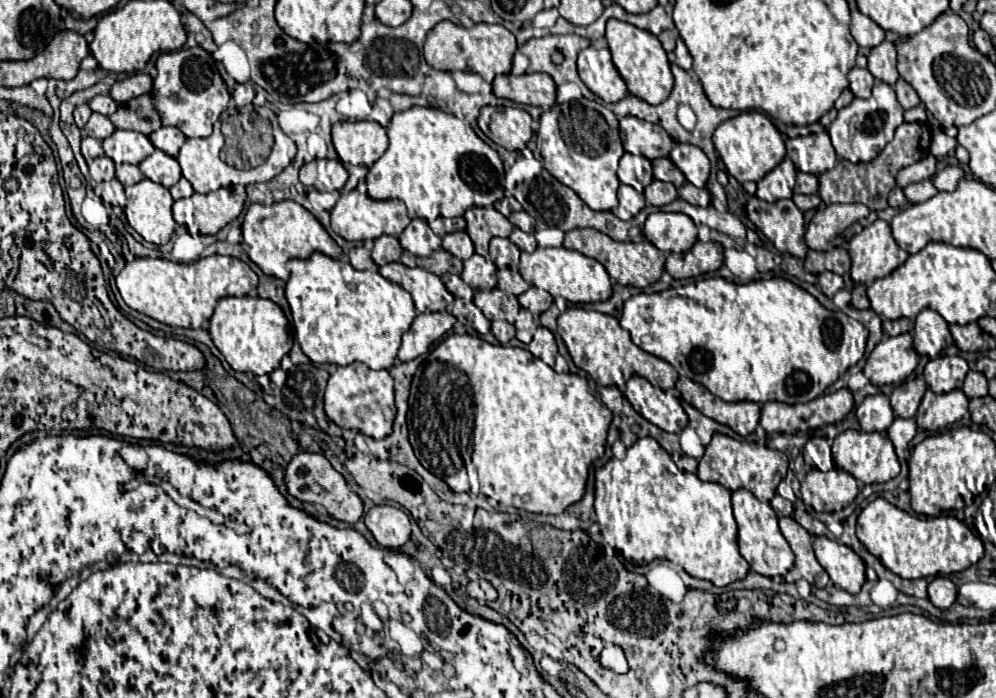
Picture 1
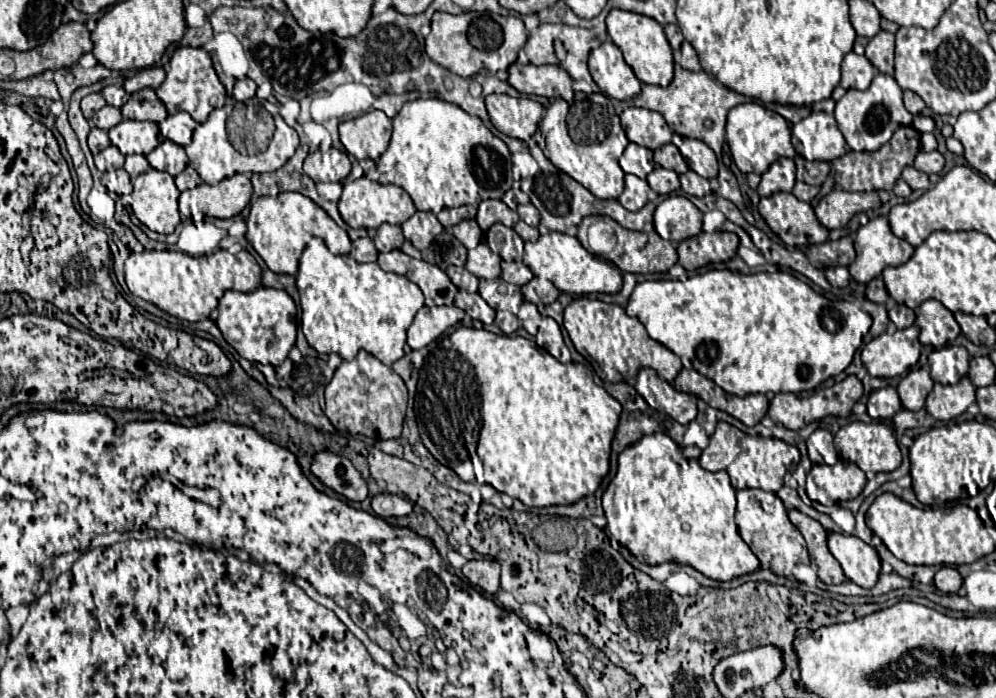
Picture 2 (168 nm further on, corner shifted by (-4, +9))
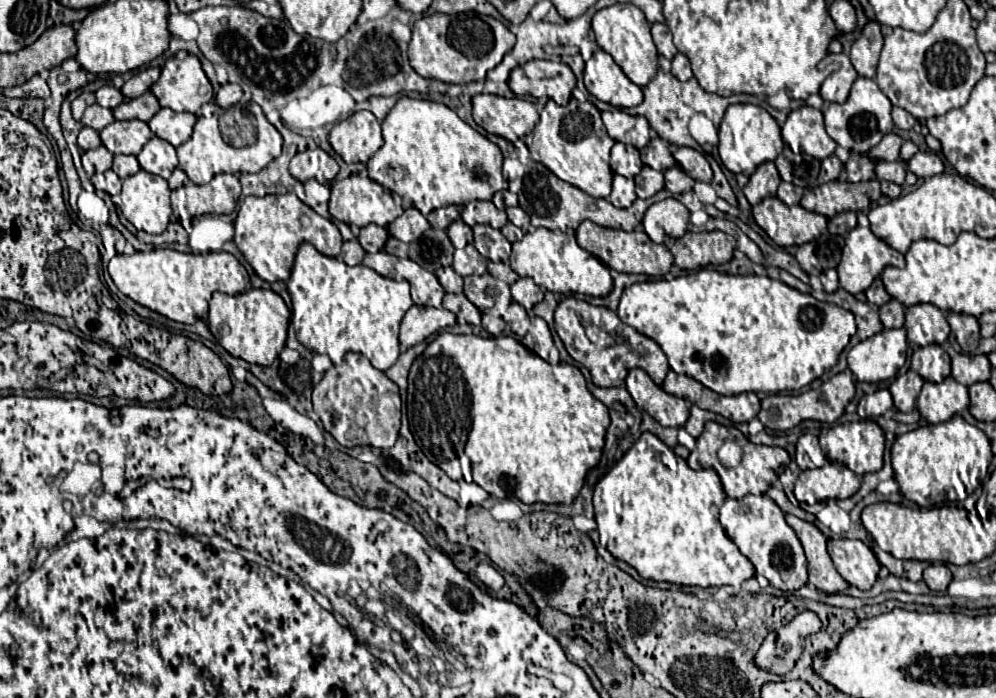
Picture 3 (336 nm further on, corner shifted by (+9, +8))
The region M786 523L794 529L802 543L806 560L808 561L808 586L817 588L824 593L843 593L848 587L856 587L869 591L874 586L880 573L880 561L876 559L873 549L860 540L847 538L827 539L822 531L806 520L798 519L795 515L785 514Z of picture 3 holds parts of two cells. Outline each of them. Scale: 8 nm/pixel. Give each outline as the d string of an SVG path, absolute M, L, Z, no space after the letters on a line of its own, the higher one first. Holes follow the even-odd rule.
M785 514L785 519L802 543L808 561L808 586L826 594L840 594L851 587L836 571L832 558L828 554L829 539L823 535L817 525L798 519L792 514Z
M830 538L827 548L836 571L850 586L862 591L872 589L881 569L873 549L860 540L847 538Z

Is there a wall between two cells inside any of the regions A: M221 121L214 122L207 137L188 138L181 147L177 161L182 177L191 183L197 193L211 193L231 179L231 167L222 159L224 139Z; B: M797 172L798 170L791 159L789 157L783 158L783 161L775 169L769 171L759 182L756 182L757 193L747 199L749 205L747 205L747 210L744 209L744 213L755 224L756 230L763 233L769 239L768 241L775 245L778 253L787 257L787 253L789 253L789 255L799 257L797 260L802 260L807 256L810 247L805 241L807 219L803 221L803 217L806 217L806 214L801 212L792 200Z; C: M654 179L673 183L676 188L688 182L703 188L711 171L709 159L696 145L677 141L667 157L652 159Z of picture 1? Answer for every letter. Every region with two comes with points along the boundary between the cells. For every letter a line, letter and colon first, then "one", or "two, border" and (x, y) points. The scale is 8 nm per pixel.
A: one
B: two, border (755, 196), (768, 202), (773, 202), (779, 198), (791, 199)
C: two, border (668, 155), (677, 168), (686, 181)

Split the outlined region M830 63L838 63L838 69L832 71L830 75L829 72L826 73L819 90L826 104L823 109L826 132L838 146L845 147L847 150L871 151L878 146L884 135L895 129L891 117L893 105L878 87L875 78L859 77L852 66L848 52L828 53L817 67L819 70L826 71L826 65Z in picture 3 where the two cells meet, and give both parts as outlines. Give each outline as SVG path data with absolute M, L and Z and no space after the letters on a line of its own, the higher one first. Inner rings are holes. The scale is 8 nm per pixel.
M846 51L843 53L828 53L817 67L819 70L826 71L826 65L830 65L830 63L838 63L838 69L832 71L830 75L829 72L826 73L819 93L826 105L846 103L852 85L859 77L858 72L852 66L850 56Z
M858 77L852 85L850 95L846 103L831 103L823 109L826 132L834 142L847 150L868 152L878 146L884 135L893 132L895 125L893 123L891 112L893 105L881 91L875 78Z

